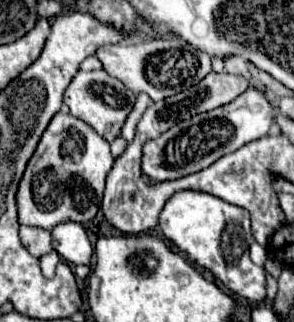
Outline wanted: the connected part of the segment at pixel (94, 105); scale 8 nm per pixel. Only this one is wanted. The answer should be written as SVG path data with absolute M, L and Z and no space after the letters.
M78 71L76 77L72 79L72 83L68 85L66 93L64 93L64 103L68 105L70 113L88 123L98 135L102 135L106 141L112 141L114 137L120 135L122 123L126 119L126 115L132 111L136 95L118 79L106 75L106 71Z

